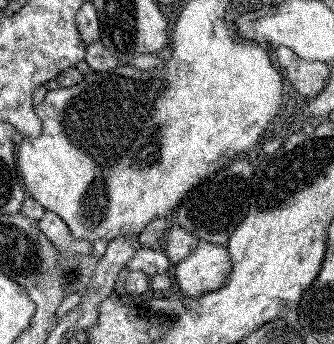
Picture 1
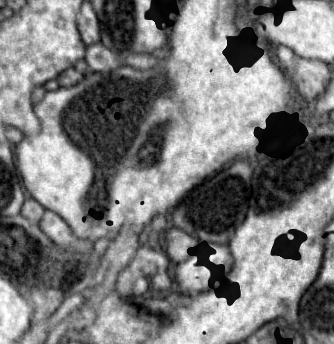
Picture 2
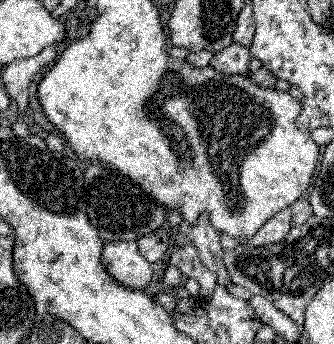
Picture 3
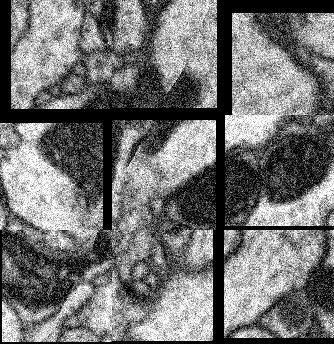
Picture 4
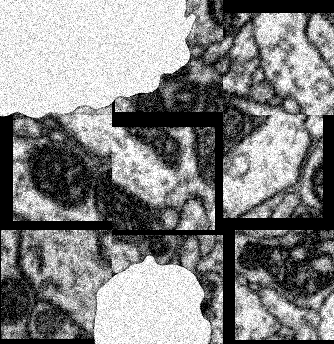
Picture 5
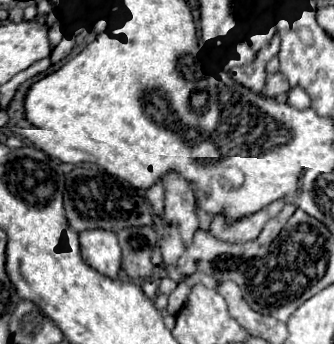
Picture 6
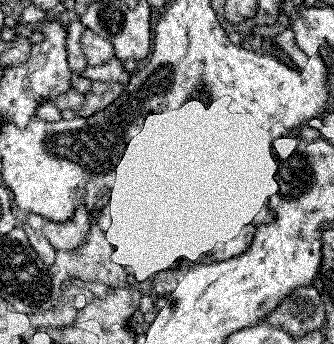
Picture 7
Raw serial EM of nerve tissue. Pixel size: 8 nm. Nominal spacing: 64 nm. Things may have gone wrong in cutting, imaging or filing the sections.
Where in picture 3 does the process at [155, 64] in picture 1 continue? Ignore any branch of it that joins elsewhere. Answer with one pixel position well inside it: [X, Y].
[202, 59]

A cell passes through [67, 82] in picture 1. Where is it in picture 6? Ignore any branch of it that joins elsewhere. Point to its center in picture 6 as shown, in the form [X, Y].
[273, 85]

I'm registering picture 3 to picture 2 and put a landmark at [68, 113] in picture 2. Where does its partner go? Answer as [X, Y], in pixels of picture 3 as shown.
[265, 113]

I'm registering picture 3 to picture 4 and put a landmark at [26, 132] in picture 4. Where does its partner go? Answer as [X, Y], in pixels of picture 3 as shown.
[291, 113]

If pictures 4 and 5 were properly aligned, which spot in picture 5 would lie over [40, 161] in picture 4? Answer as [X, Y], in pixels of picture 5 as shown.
[265, 130]

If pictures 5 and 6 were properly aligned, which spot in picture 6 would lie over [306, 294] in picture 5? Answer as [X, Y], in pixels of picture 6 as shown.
[273, 307]

